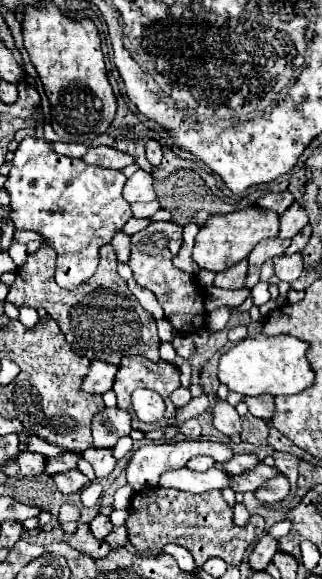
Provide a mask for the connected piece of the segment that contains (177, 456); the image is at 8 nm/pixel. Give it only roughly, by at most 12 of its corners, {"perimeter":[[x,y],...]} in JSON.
{"perimeter":[[212,440],[148,444],[128,462],[128,484],[154,488],[168,470],[194,456],[216,462],[232,458],[226,444]]}

